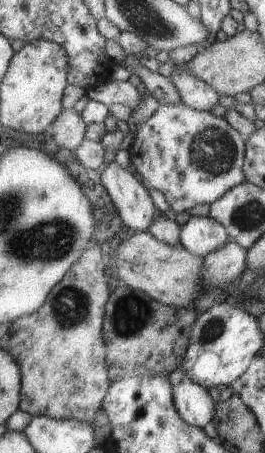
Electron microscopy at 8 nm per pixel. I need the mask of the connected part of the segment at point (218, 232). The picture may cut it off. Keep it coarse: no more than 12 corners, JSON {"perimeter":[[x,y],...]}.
{"perimeter":[[210,215],[192,216],[181,244],[204,257],[230,241]]}

